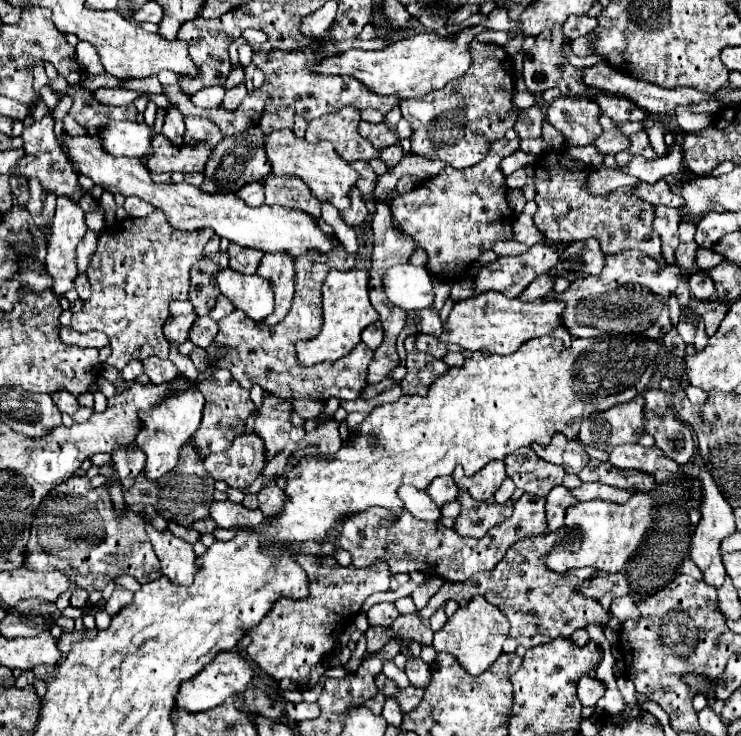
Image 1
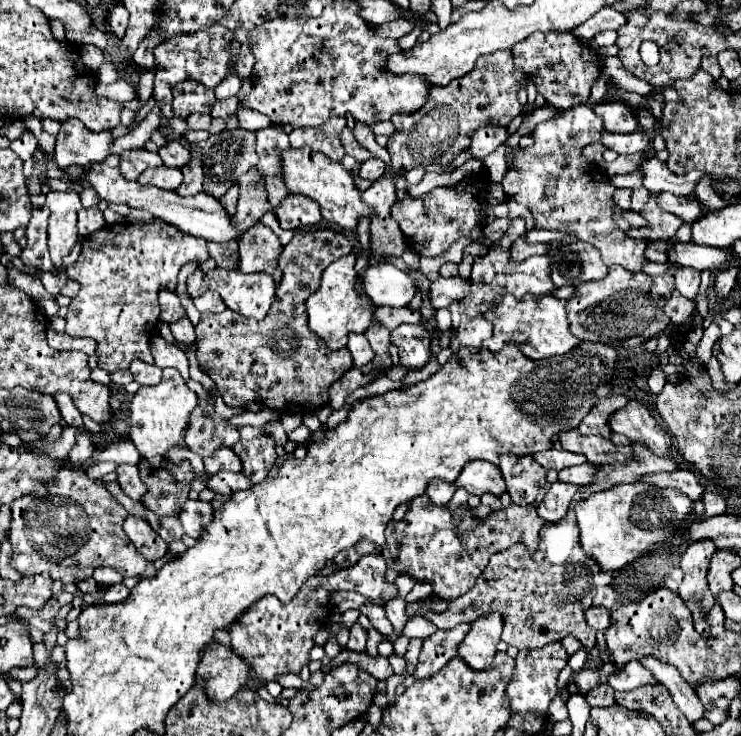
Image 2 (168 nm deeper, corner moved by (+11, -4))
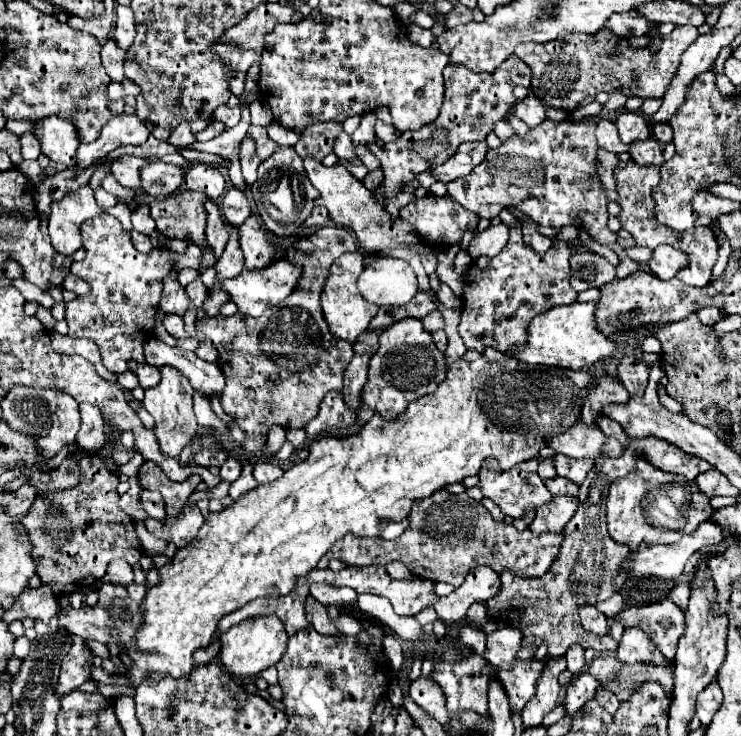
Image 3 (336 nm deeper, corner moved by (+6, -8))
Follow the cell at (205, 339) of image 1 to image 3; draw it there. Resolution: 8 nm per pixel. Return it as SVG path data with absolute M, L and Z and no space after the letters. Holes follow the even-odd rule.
M166 314L166 316L164 316L164 328L166 328L166 330L168 330L168 334L170 334L170 336L174 336L176 340L178 340L178 338L186 338L182 316Z

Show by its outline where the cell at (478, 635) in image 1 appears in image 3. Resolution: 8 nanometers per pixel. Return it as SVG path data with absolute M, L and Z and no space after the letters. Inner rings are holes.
M512 626L500 628L488 634L486 660L496 670L510 670L520 648L522 648L522 632L518 632L518 628Z

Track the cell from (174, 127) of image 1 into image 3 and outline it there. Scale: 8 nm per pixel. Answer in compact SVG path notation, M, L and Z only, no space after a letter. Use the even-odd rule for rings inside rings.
M196 162L186 170L186 186L188 186L188 190L202 192L210 200L216 202L226 188L226 180L218 168Z

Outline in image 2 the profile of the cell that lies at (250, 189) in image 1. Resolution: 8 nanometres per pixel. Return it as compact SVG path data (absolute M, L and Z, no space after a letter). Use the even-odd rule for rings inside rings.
M233 184L221 198L221 204L225 204L225 210L233 216L235 214L235 208L237 208L237 198L239 198L239 186Z

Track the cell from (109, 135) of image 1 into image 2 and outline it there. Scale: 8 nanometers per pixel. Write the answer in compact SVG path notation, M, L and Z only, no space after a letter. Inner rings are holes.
M67 120L57 134L55 158L61 168L103 162L111 154L113 142L111 132L89 132L79 120Z

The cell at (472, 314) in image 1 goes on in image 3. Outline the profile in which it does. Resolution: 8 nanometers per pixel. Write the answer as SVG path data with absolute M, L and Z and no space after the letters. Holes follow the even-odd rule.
M574 302L568 306L556 306L550 312L536 316L528 328L528 346L522 352L518 352L516 358L528 364L556 366L566 370L588 370L596 362L612 358L618 344L596 328L594 312L596 302Z

